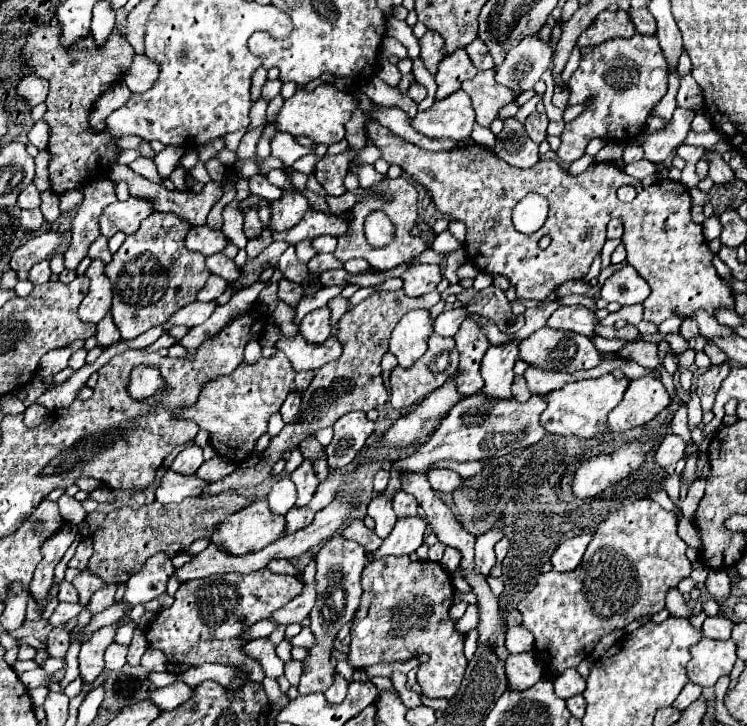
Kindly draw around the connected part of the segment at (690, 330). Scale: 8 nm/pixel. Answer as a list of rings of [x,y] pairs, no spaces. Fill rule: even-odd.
[[[685,318],[682,321],[682,325],[680,328],[681,335],[686,339],[689,340],[691,337],[694,337],[699,334],[699,327],[697,322],[691,318]]]

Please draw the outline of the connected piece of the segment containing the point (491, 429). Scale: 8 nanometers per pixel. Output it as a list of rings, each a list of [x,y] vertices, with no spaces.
[[[483,393],[461,399],[443,419],[441,427],[435,431],[431,441],[423,445],[415,455],[407,459],[399,459],[393,463],[391,481],[383,495],[393,497],[401,491],[401,473],[427,473],[429,465],[439,459],[455,459],[455,461],[479,461],[491,457],[503,457],[517,449],[529,447],[545,437],[545,427],[539,421],[539,415],[545,411],[545,403],[519,403],[515,397],[509,401],[493,401],[493,397],[485,397]]]

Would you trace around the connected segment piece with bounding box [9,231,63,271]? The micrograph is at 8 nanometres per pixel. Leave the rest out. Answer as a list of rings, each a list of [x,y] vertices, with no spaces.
[[[43,233],[43,235],[37,235],[33,239],[29,239],[23,247],[19,247],[9,265],[13,271],[29,271],[31,265],[43,261],[43,259],[51,259],[55,255],[55,249],[59,247],[63,235],[61,233]]]

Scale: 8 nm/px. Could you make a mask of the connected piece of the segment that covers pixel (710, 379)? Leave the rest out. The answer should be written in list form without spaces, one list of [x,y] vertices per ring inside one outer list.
[[[725,361],[723,365],[711,365],[697,381],[697,393],[701,397],[701,407],[703,411],[711,411],[713,409],[713,401],[715,401],[715,393],[723,381],[723,377],[729,373],[729,361]]]

